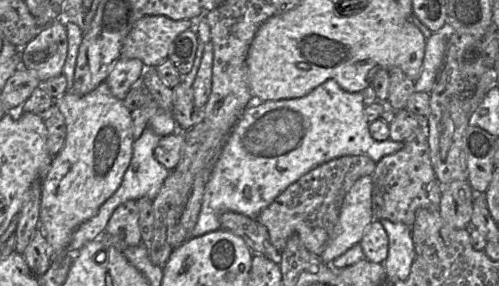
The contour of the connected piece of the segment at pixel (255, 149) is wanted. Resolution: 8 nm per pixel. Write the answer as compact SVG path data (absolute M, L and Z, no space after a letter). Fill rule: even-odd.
M333 79L327 80L326 82L322 83L314 90L312 90L309 94L299 98L268 100L262 102L262 101L253 100L252 96L251 104L244 110L242 116L240 117L236 125L233 127L230 134L228 135L226 142L222 148L222 151L220 153L220 156L216 161L212 173L205 185L200 212L198 214L196 224L192 229L191 237L198 237L208 232L217 231L218 229L220 229L219 216L226 211L237 212L251 219L256 219L258 214L264 208L270 205L274 201L274 199L279 194L281 194L290 184L297 181L302 175L306 174L313 168L325 162L328 162L330 160L342 156L366 155L370 157L377 164L383 157L394 154L397 151L401 150L404 146L404 142L396 142L391 139L385 141L377 141L372 138L369 132L370 123L366 120L364 107L365 106L364 106L362 92L353 92L353 93L347 92L343 90L339 86L339 84Z

